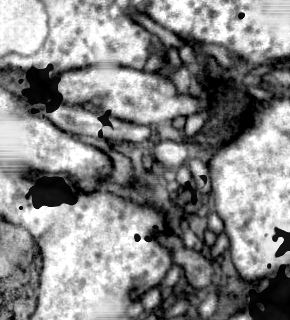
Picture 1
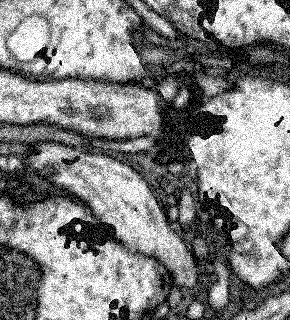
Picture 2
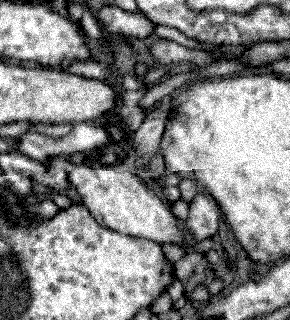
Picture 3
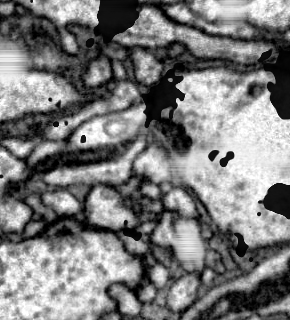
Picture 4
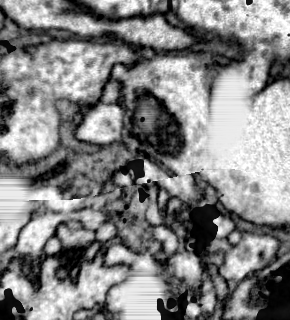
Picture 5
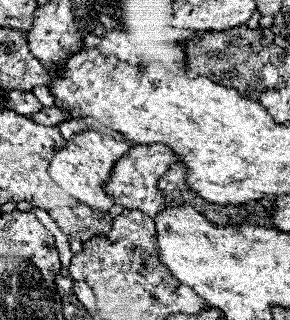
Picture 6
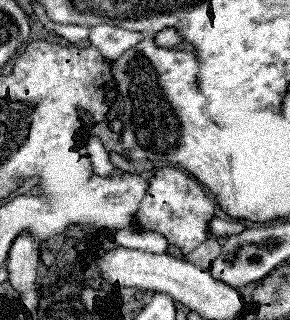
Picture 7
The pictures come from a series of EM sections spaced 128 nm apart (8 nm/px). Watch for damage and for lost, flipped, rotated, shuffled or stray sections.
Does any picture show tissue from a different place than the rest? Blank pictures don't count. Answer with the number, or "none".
6

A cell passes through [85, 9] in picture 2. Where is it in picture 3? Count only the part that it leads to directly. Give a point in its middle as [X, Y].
[20, 32]

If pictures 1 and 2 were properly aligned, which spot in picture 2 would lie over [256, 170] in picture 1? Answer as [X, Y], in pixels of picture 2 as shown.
[246, 159]

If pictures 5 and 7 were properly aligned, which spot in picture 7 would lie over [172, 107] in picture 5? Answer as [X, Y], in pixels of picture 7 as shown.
[177, 106]

